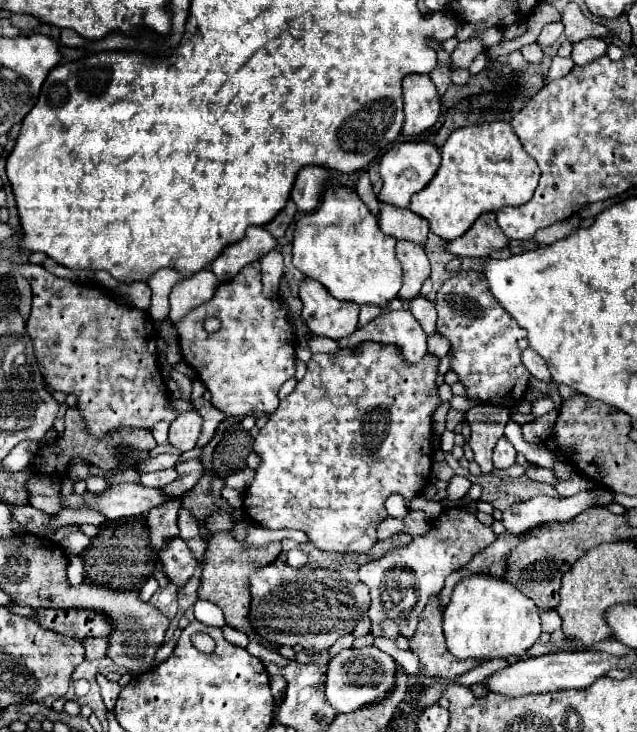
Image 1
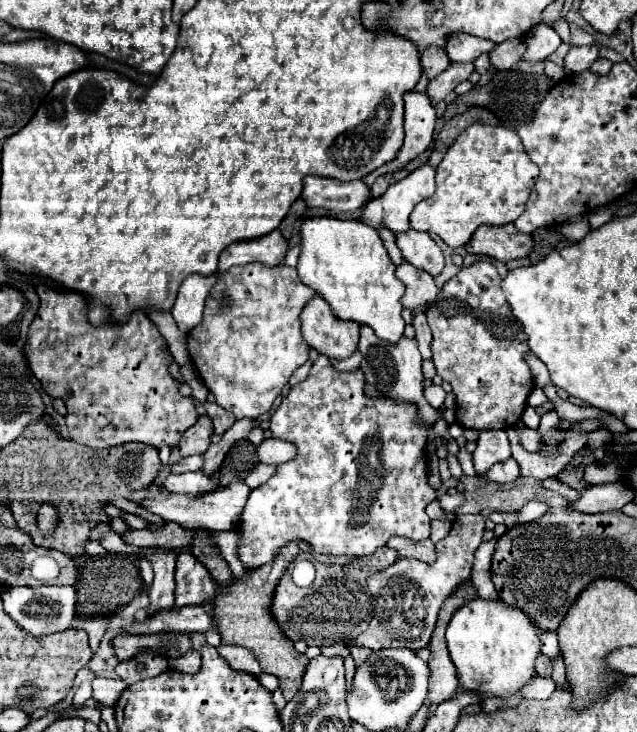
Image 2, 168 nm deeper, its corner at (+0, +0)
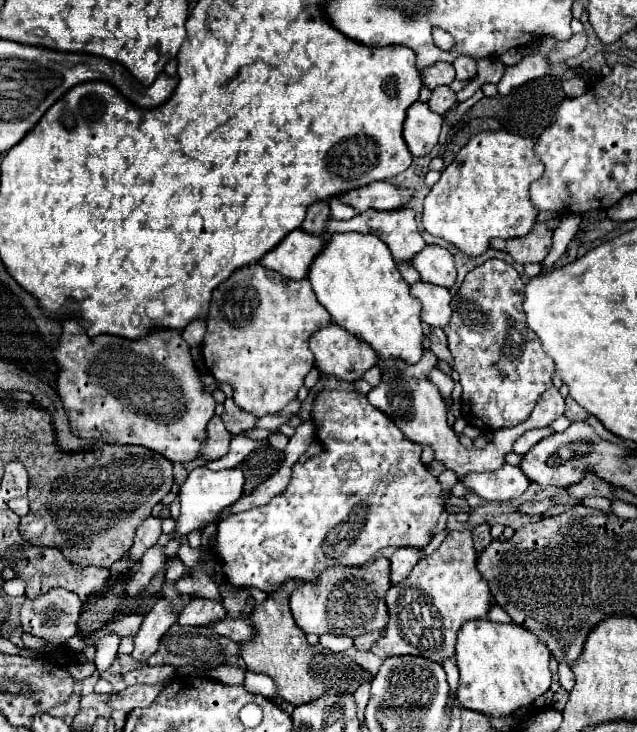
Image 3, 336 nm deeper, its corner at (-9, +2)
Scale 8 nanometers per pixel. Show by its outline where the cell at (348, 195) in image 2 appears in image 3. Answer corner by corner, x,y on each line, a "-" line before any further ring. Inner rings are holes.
372,182
362,188
348,190
344,194
334,196
336,200
342,200
344,204
350,204
356,212
364,210
396,210
402,208
410,200
412,192
398,188
390,182

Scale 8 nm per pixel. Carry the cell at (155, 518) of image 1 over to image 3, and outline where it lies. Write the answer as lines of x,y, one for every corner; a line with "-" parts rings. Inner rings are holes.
160,596
152,610
144,616
144,622
134,638
132,656
138,662
146,662
146,658
158,650
158,640
178,620
178,616
180,614
174,610
174,604
166,596

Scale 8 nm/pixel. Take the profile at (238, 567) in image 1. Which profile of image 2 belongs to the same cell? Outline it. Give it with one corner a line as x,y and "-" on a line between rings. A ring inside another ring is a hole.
291,542
287,548
283,548
279,552
277,560
267,564
267,568
257,568
255,572
245,572
243,580
235,580
235,584
231,584
227,588
219,588
219,594
215,596
215,604
211,608
211,614
213,614
219,634
221,634
221,642
249,648
255,654
255,658
259,660
263,672
275,674
279,680
283,680
283,684
279,688
287,700
291,700
299,692
301,680
305,674
305,664
309,660
303,658
293,648
293,642
287,640
287,636
275,622
275,618
271,614
271,598
273,598
273,592
275,592
281,576
285,574
287,566
297,558
297,554
299,554
299,546
297,546
297,542

